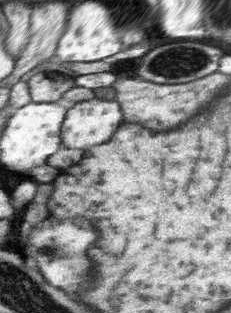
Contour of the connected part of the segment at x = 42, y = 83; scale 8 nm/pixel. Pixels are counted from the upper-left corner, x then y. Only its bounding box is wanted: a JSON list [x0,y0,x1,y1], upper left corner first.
[28,71,76,102]

